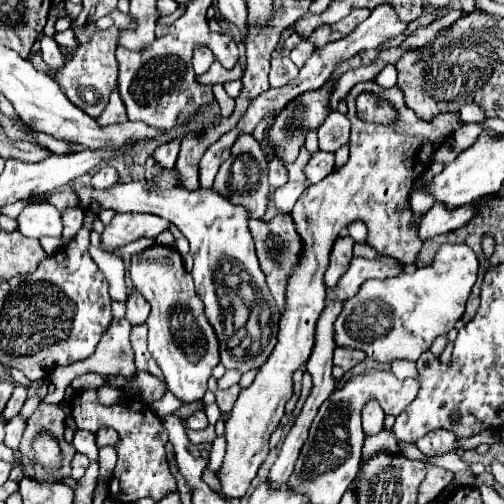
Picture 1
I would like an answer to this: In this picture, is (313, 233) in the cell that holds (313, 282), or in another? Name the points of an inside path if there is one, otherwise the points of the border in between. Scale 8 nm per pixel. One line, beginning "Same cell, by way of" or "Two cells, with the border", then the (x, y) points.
Same cell, by way of (320, 268)

